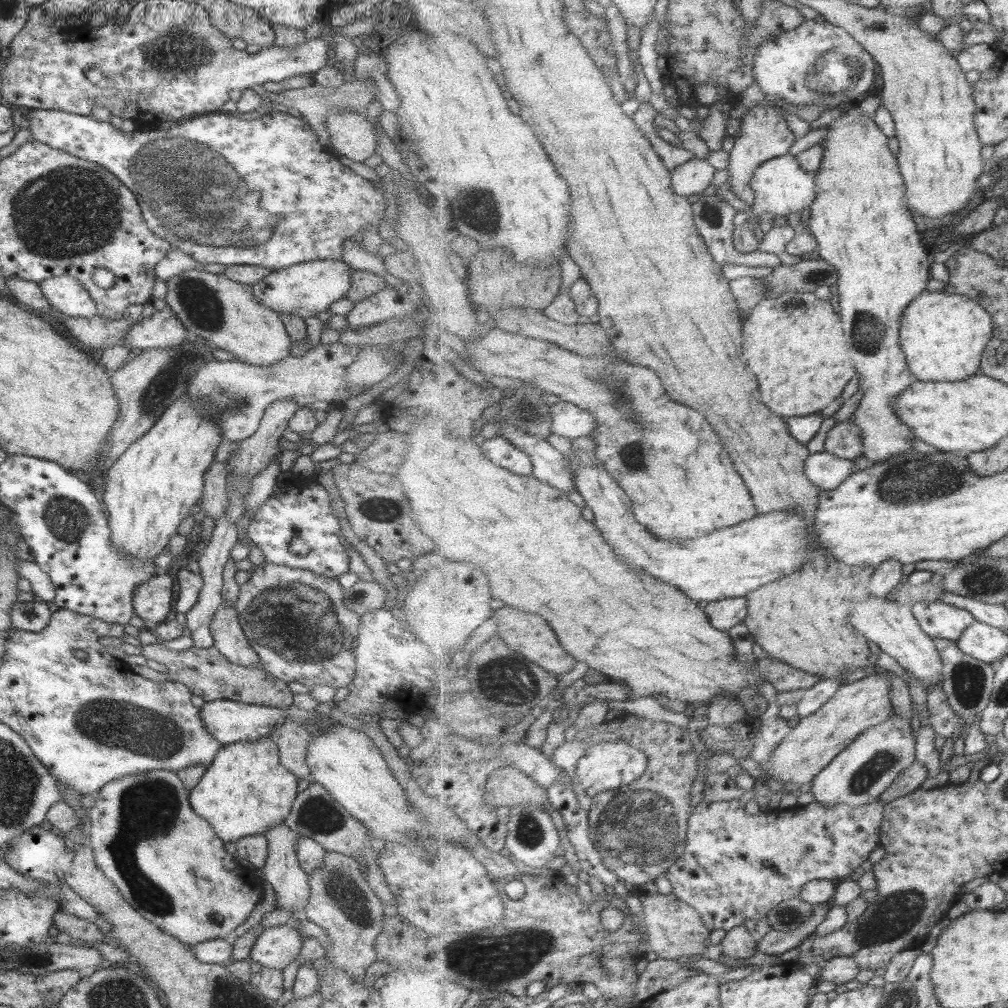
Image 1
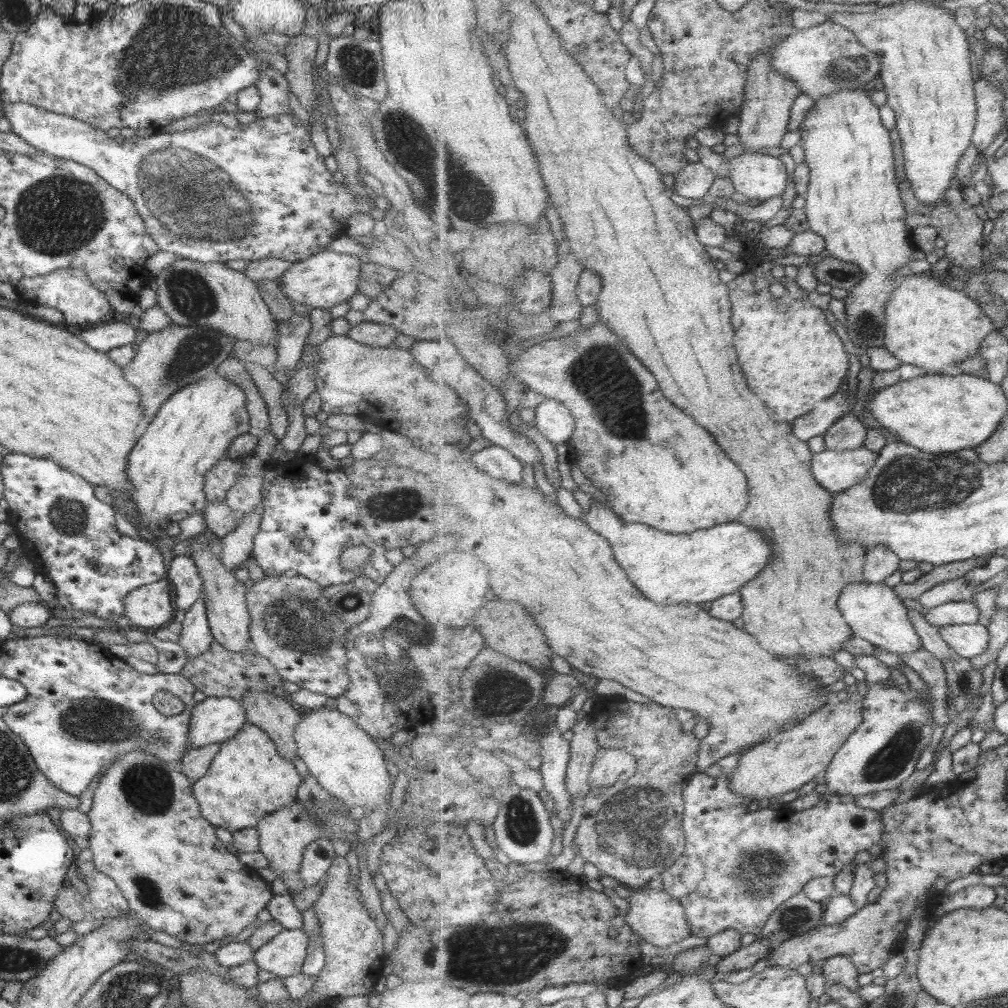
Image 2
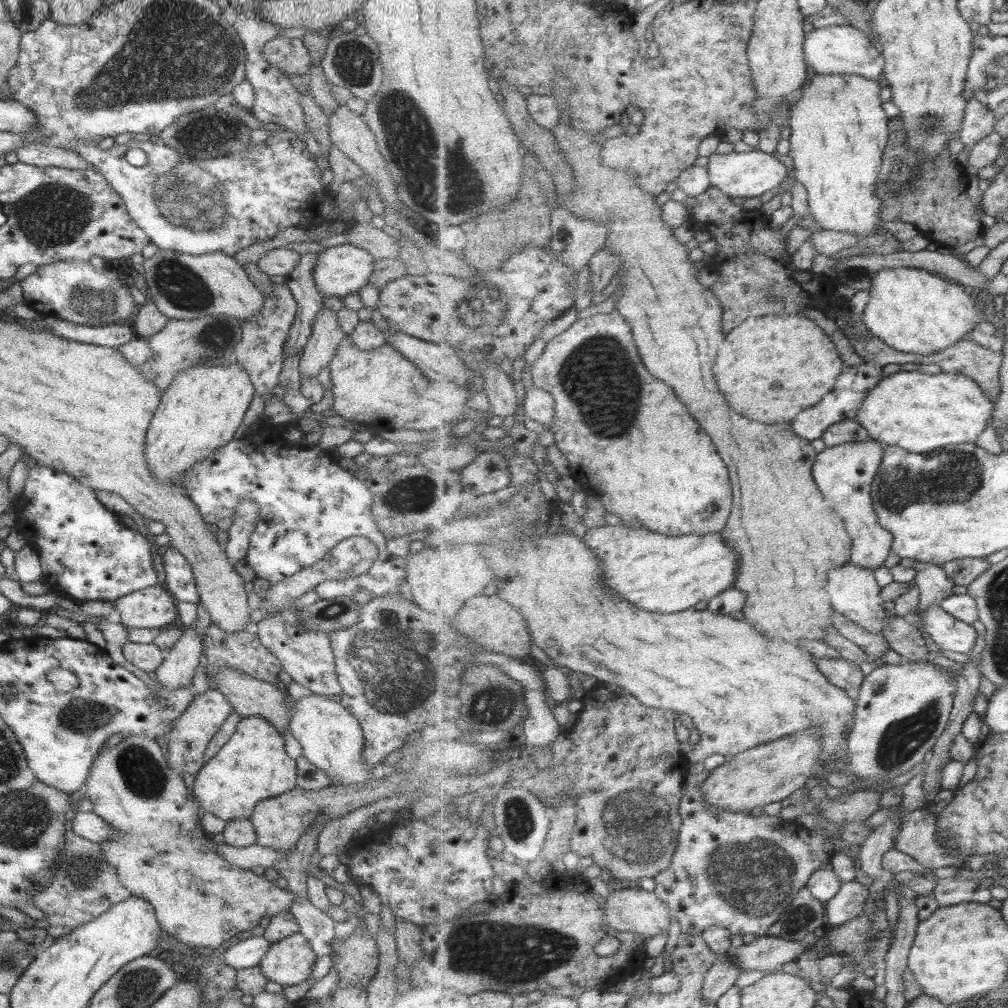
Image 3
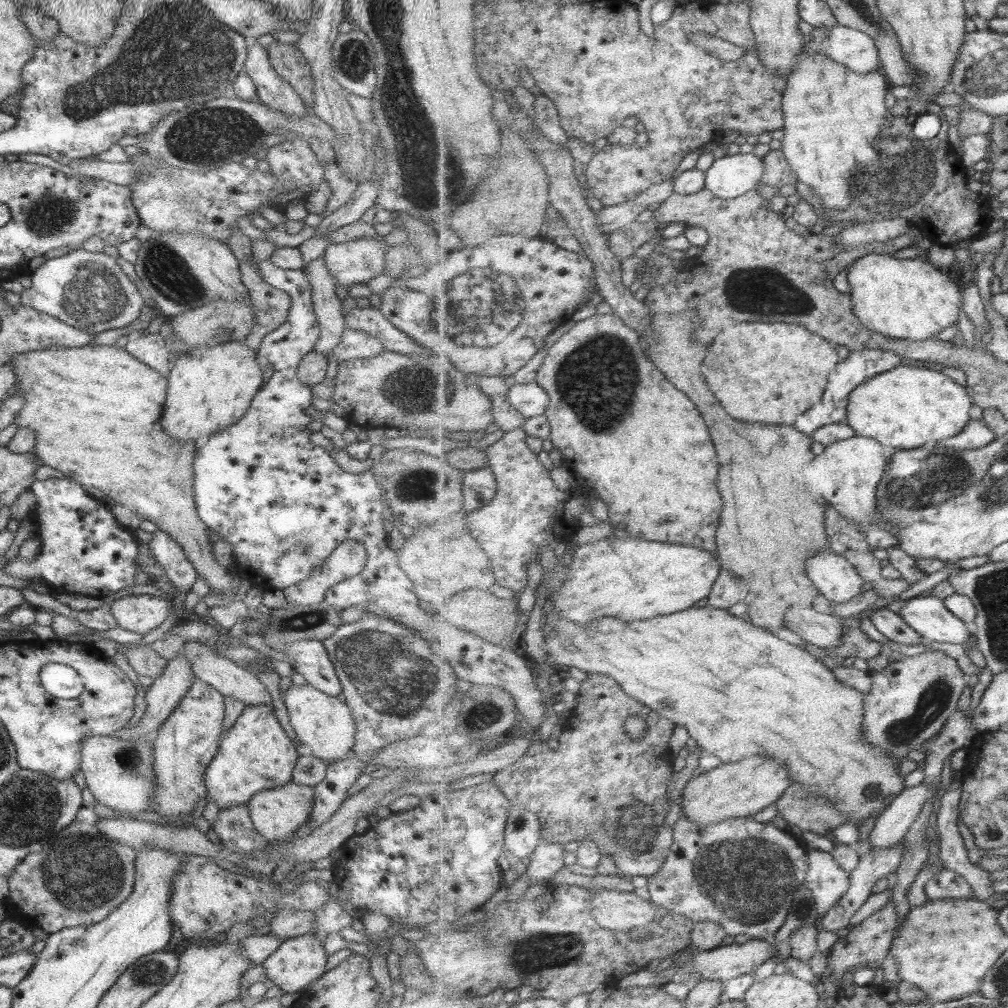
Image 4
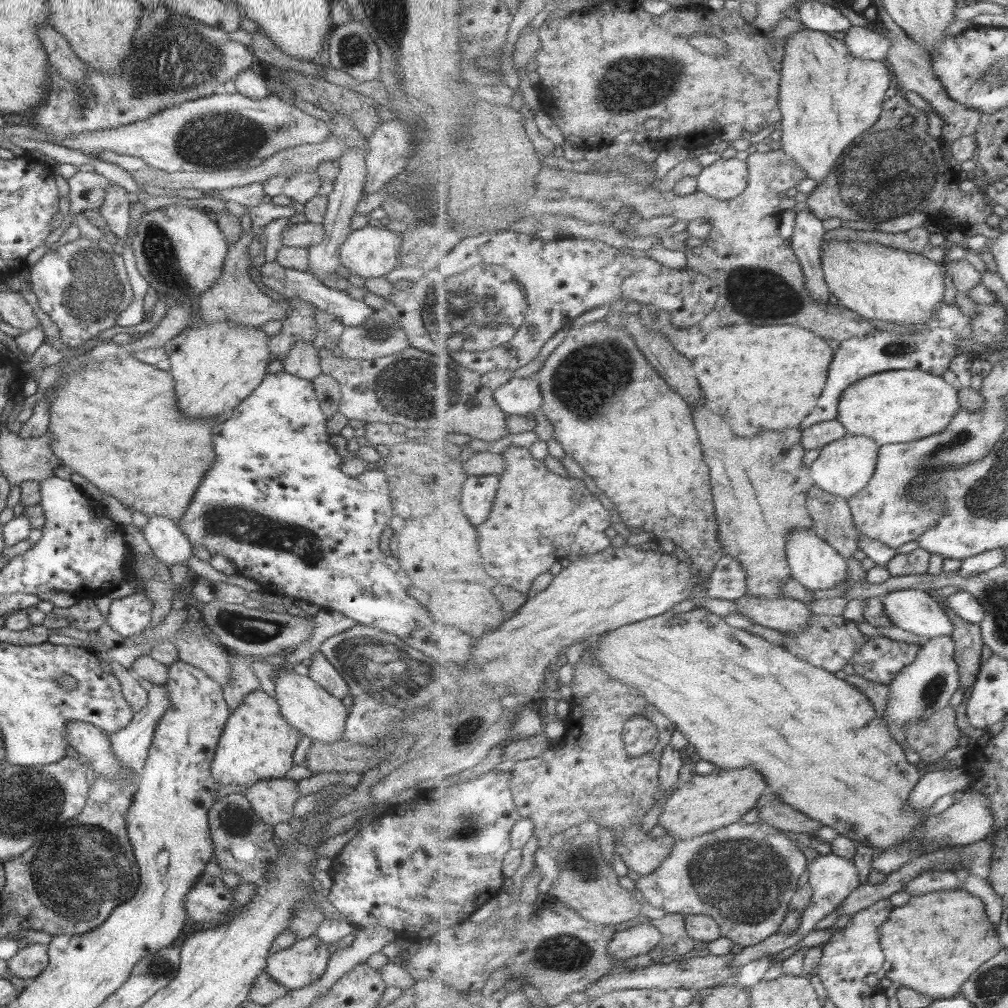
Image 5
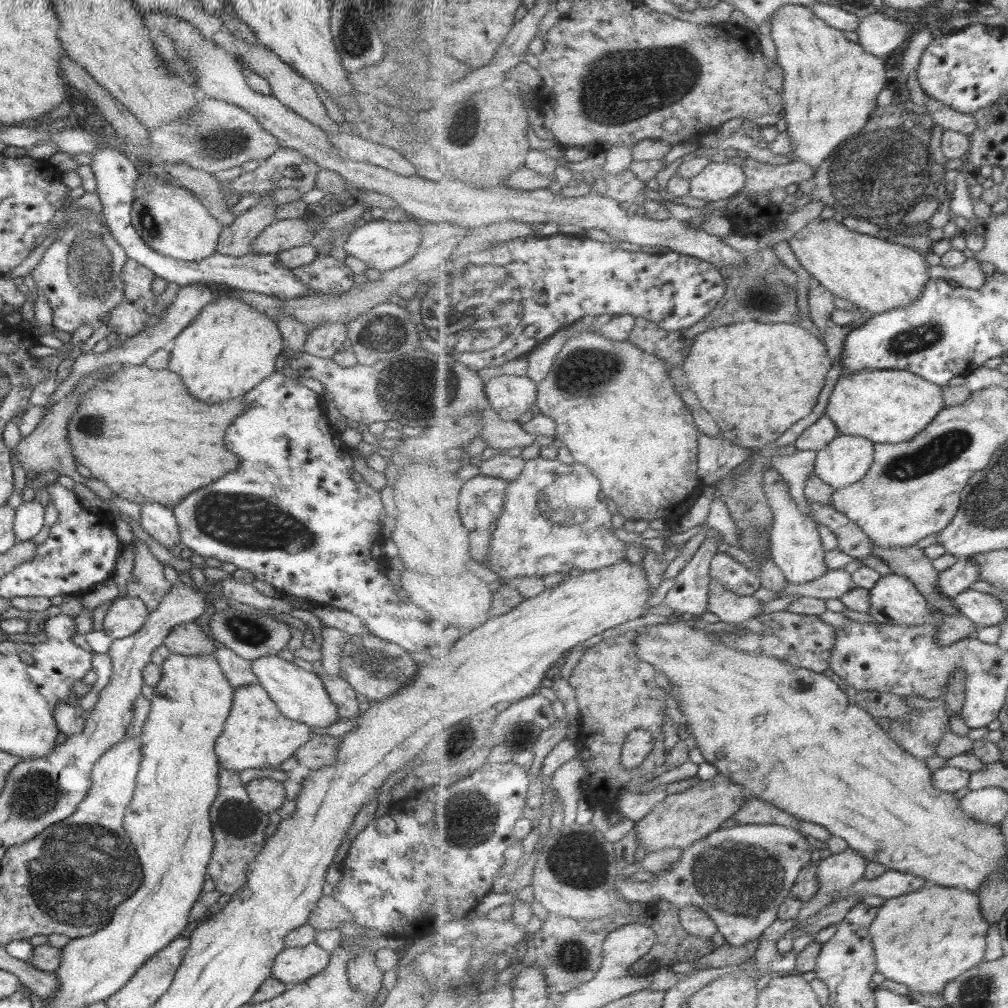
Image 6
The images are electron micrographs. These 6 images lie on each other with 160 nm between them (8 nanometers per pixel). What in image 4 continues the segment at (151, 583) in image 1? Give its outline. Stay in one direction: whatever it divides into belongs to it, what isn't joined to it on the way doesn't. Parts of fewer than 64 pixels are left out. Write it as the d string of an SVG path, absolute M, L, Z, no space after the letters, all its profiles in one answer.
M147 594L122 596L110 606L117 627L141 635L159 626L171 613L169 599Z

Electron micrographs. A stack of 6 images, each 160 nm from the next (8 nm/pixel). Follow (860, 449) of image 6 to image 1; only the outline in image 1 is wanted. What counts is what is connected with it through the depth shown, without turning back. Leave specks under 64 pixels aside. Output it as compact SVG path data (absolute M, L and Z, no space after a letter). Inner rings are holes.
M823 450L809 455L806 460L806 476L822 489L835 490L854 475L853 463L854 460ZM889 559L874 569L870 582L873 596L884 597L893 590L906 591L907 575L903 574L903 565L901 561Z

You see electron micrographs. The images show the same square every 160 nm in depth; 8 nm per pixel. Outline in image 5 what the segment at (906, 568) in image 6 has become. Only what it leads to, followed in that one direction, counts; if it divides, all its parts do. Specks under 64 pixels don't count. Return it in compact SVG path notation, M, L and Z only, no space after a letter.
M947 597L939 602L954 622L955 630L952 637L956 642L955 660L958 661L961 672L961 686L966 689L972 686L980 673L981 658L983 658L984 638L980 624L960 618L949 608Z

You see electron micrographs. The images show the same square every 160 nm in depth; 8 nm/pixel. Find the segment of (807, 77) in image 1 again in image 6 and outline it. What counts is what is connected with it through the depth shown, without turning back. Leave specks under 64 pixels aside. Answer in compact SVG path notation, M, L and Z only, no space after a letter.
M871 14L860 19L859 43L867 52L890 60L892 53L910 39L920 24L910 24L891 18L888 14Z

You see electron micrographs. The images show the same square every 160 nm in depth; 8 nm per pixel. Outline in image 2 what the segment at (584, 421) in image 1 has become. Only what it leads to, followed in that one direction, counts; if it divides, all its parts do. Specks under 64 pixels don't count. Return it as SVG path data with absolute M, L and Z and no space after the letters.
M545 399L536 406L535 426L551 443L563 444L573 436L577 419L559 400Z

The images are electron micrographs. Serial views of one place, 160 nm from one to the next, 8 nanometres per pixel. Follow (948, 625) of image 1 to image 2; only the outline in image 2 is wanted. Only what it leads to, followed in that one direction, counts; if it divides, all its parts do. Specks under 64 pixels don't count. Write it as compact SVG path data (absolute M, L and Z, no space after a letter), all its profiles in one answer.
M903 599L909 610L917 610L937 628L952 624L975 624L979 622L979 608L973 601L948 602L927 609L918 600Z

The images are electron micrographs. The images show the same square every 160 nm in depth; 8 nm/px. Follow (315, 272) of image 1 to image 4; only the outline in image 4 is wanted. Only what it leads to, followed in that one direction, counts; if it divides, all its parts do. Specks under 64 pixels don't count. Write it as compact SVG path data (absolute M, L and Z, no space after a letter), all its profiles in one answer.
M361 237L327 245L323 251L323 260L329 274L338 284L366 284L383 272L384 248L381 237Z

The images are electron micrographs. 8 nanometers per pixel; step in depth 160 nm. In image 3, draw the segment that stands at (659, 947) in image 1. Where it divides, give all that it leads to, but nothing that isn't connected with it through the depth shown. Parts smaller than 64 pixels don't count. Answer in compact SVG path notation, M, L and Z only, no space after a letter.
M629 888L610 892L607 897L606 922L617 931L637 933L643 938L650 938L661 934L671 926L671 911L667 903L659 899L655 892Z

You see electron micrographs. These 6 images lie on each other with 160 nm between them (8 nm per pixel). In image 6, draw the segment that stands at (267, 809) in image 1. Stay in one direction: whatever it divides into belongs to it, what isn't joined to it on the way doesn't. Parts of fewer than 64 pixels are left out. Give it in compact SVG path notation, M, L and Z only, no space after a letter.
M257 683L234 688L232 705L223 730L214 742L220 768L240 772L245 768L269 768L287 760L312 736L311 728L302 722L285 718L267 693Z

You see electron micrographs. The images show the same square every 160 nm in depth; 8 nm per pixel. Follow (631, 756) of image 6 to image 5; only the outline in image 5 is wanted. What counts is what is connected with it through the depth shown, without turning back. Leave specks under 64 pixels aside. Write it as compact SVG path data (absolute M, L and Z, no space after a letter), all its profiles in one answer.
M636 716L623 724L622 737L629 756L649 757L658 742L658 728L648 718Z

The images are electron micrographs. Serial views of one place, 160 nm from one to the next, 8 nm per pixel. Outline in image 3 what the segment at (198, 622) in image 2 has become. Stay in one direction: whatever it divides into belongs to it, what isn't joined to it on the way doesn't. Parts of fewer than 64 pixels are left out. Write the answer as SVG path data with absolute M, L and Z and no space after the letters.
M195 624L183 628L176 643L166 652L163 662L154 670L156 682L164 688L188 687L195 672L199 654L201 654L201 639Z

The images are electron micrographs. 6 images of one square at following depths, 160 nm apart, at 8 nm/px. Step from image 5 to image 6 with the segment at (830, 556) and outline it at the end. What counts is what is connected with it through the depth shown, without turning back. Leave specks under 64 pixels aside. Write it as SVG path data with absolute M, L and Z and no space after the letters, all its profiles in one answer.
M767 470L765 479L767 500L774 509L774 523L770 532L772 542L772 561L784 572L787 580L795 584L812 583L825 576L828 570L825 562L826 552L817 522L801 512L794 496L791 496L789 484L775 470Z

